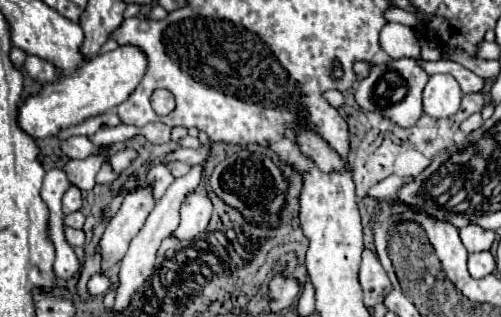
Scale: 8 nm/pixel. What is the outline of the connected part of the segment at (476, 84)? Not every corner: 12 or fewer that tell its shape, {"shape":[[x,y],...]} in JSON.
{"shape":[[450,60],[420,62],[432,76],[446,72],[456,78],[462,94],[482,92],[484,80]]}

